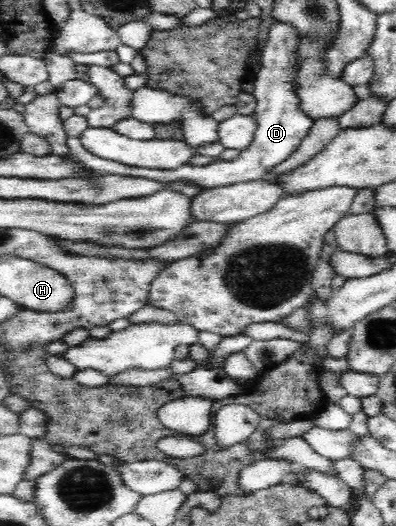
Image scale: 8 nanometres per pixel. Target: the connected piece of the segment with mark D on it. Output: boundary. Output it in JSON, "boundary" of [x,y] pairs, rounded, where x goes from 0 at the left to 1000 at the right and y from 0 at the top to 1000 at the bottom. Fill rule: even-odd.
{"boundary":[[[689,36],[679,49],[677,72],[662,95],[659,133],[644,148],[644,179],[649,203],[639,221],[646,245],[641,260],[629,278],[601,291],[601,298],[583,308],[543,308],[533,316],[457,316],[447,323],[391,323],[326,316],[290,304],[250,300],[240,293],[220,289],[202,274],[202,264],[169,262],[174,279],[194,291],[194,298],[215,314],[245,325],[265,325],[270,331],[301,331],[303,335],[341,338],[361,337],[371,342],[389,342],[414,357],[432,354],[485,354],[508,363],[558,354],[588,354],[614,346],[679,344],[679,331],[694,323],[694,316],[710,316],[740,297],[765,264],[780,255],[793,232],[755,211],[755,194],[737,177],[732,162],[732,129],[742,116],[742,87],[755,72],[755,51],[745,44],[720,38]]]}

